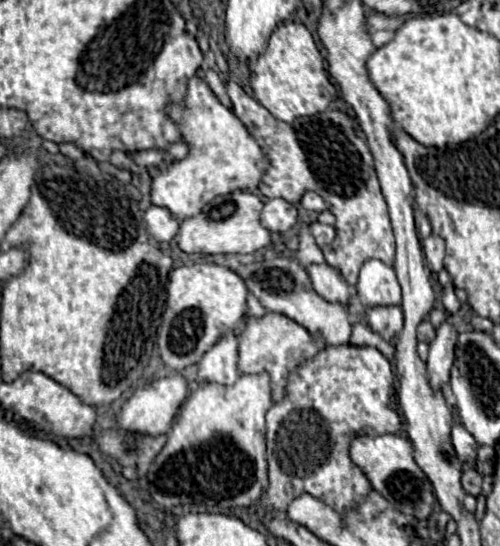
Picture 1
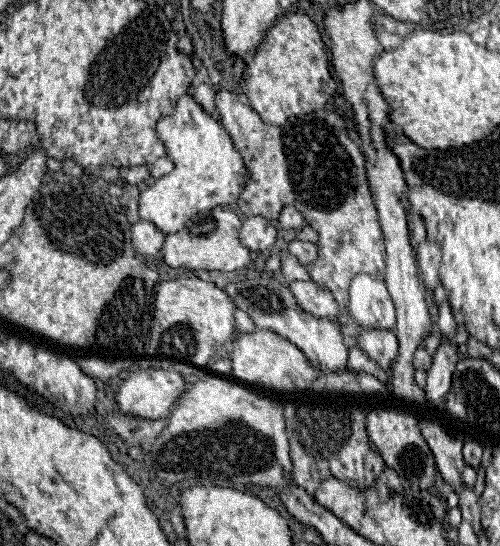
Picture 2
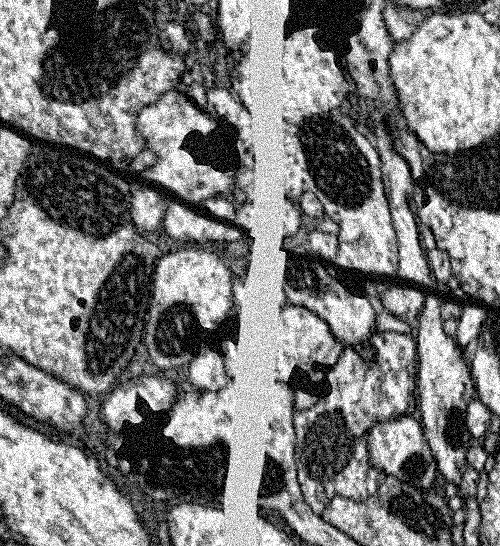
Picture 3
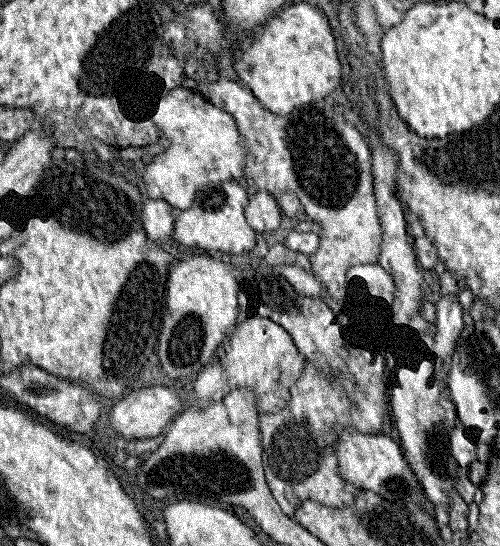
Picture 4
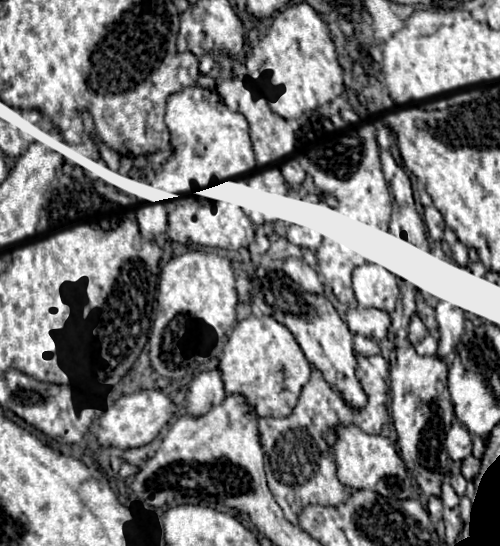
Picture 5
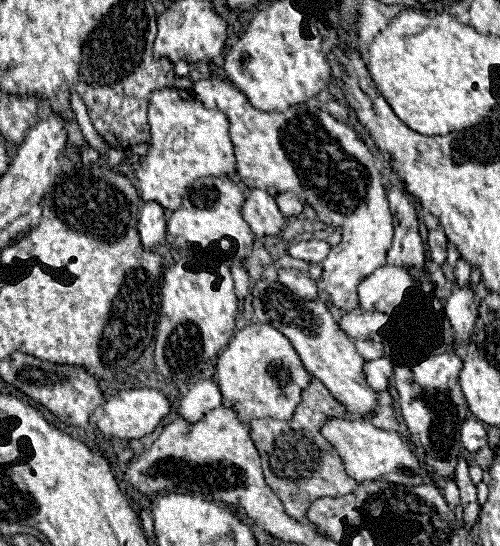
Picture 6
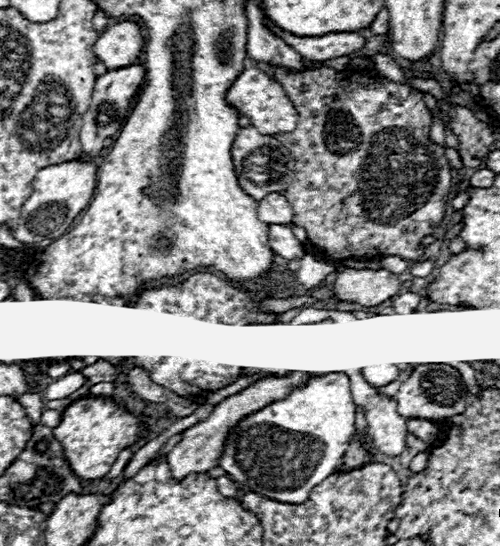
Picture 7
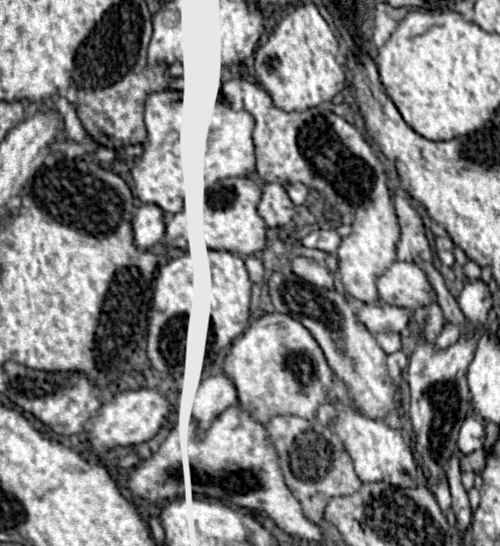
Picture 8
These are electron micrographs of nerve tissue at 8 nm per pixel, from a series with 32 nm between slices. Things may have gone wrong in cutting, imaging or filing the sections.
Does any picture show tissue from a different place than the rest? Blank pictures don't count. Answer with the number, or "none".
7

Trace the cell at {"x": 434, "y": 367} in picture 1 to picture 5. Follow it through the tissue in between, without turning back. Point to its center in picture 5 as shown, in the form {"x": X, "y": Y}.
{"x": 450, "y": 315}

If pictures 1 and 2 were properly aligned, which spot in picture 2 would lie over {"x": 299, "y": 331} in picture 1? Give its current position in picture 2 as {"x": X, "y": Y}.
{"x": 292, "y": 349}

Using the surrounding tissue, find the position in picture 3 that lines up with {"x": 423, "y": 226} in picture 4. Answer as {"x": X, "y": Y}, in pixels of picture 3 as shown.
{"x": 433, "y": 239}

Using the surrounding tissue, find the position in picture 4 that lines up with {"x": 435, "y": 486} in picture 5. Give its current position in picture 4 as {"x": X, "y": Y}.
{"x": 442, "y": 491}

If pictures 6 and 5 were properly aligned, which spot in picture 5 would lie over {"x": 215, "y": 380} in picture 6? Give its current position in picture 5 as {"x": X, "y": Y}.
{"x": 215, "y": 374}

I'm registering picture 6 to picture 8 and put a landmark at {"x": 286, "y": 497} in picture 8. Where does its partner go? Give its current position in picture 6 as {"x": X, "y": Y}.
{"x": 265, "y": 495}

